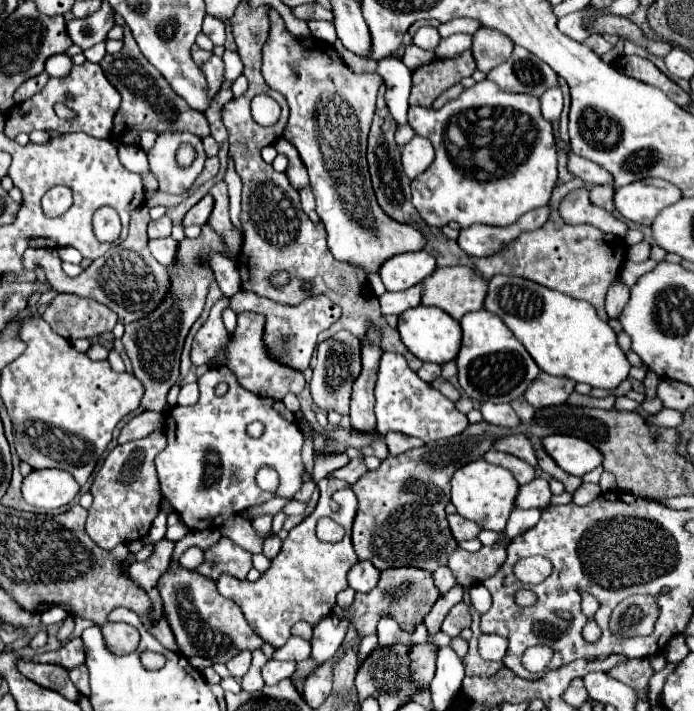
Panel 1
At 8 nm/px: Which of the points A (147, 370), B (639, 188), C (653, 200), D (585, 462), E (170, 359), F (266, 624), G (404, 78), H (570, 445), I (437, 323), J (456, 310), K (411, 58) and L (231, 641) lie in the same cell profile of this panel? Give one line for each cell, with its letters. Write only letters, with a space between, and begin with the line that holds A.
A E
B C
D H
F
G
I
J
K
L

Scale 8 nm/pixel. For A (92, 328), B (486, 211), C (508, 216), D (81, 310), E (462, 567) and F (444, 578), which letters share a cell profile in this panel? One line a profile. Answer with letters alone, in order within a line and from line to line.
A D
B C
E
F

